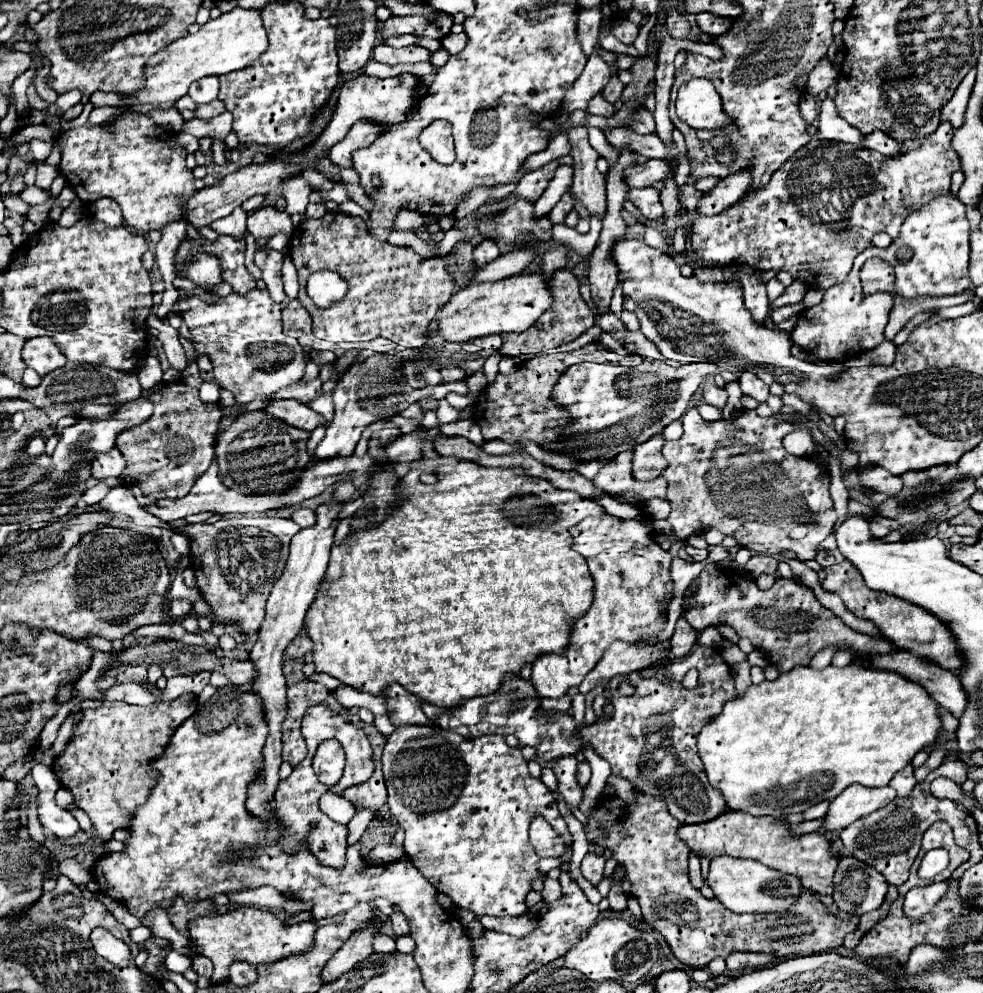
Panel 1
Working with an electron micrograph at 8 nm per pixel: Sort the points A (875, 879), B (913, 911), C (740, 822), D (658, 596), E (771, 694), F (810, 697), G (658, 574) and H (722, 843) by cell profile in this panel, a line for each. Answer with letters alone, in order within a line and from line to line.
A
B
C H
D G
E F

